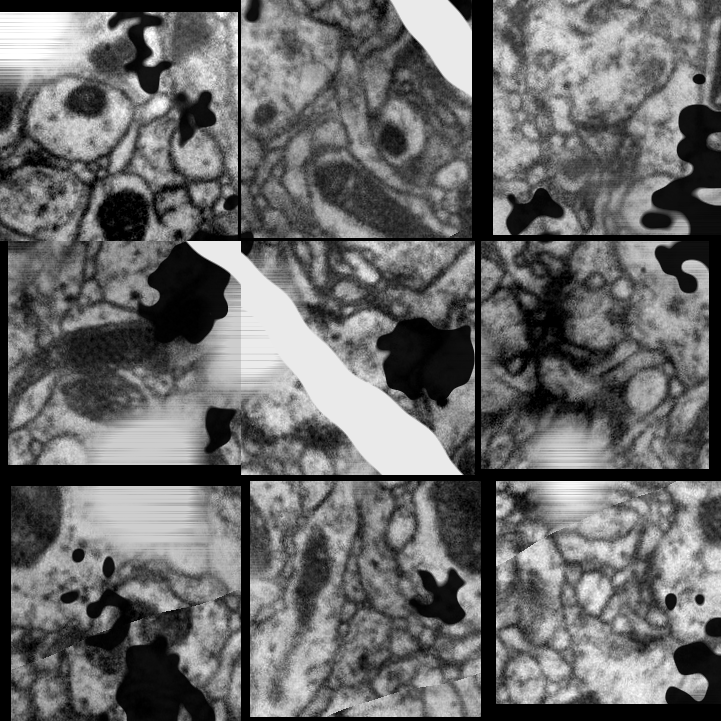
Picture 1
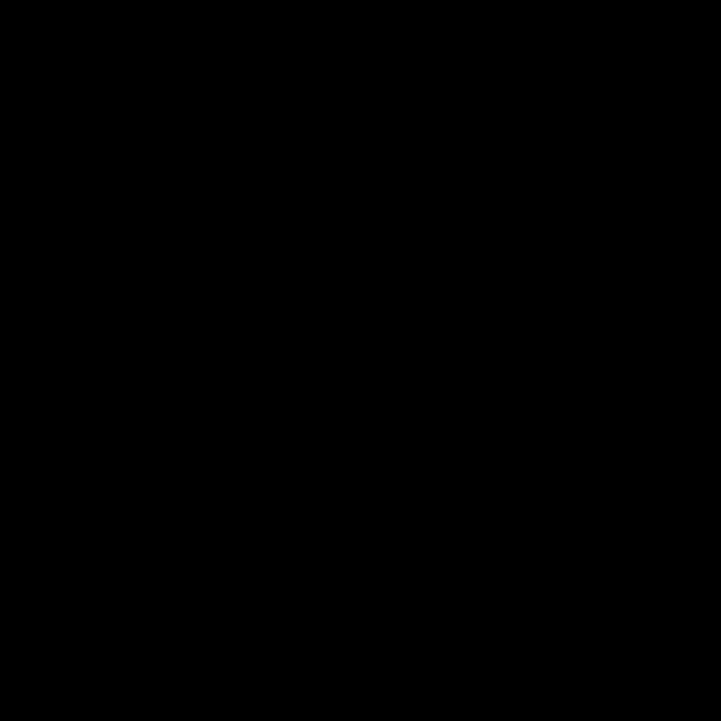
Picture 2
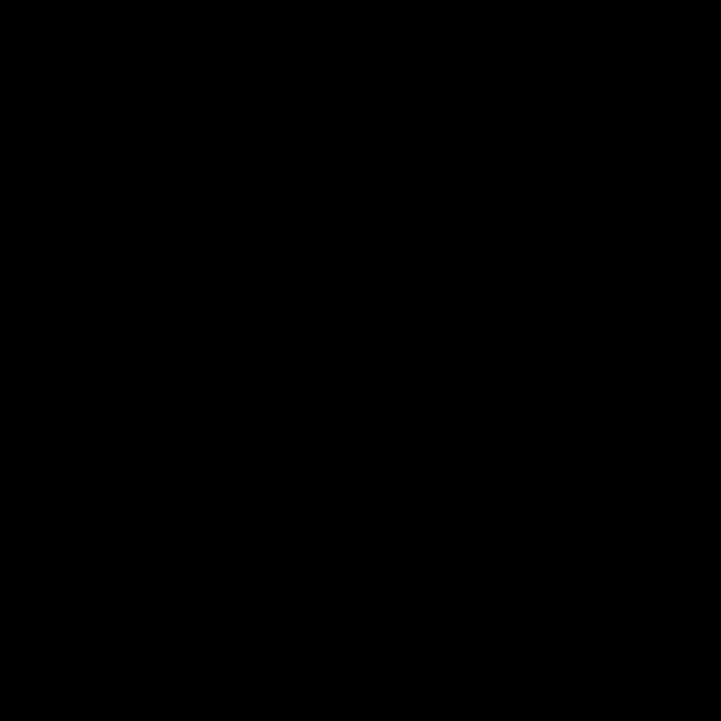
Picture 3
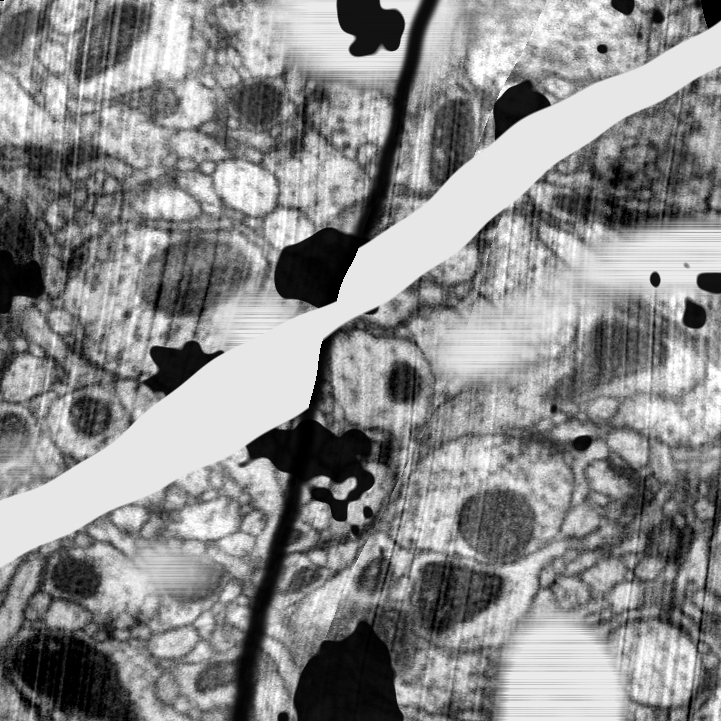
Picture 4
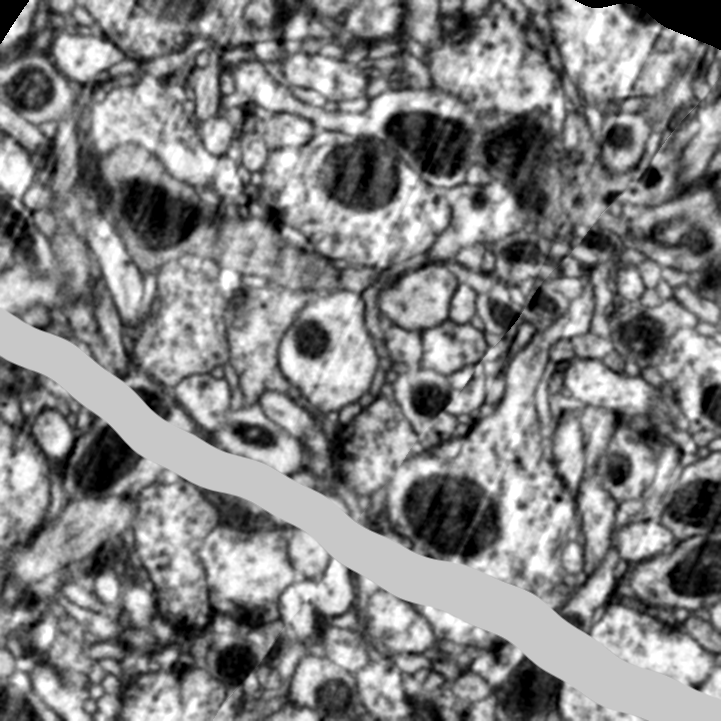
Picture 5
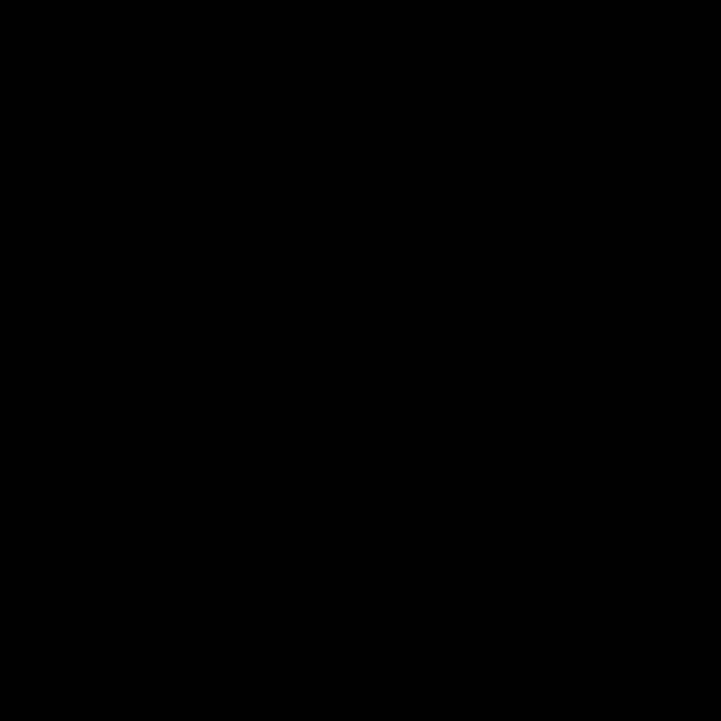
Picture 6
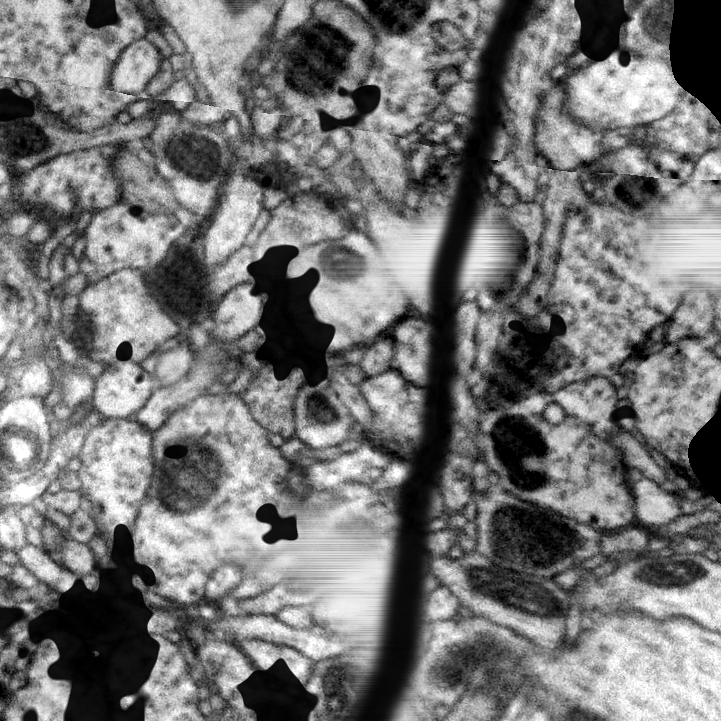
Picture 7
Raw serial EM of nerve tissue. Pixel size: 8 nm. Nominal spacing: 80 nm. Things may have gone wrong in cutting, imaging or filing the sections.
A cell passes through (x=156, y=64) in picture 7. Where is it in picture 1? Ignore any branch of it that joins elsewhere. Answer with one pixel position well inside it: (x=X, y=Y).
(x=648, y=389)

